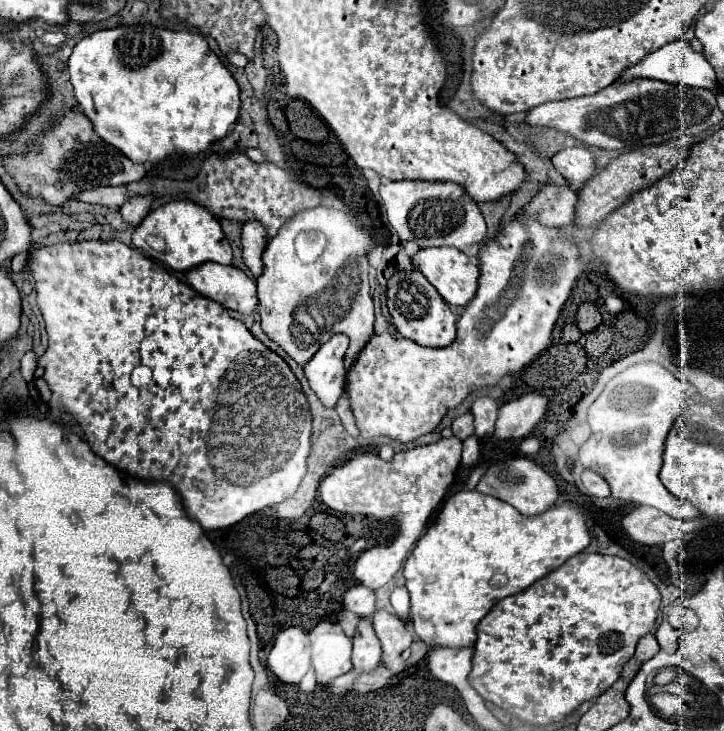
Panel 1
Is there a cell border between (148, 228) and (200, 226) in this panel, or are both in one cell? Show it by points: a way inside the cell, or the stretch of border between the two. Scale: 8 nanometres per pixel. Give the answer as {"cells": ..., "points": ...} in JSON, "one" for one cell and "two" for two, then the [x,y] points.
{"cells":"one","points":[[154,215],[168,215],[170,208],[191,224],[198,229]]}

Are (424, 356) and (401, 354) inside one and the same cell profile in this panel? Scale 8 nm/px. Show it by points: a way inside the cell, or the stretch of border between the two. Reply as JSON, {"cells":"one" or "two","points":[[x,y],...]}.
{"cells":"one","points":[[413,357]]}

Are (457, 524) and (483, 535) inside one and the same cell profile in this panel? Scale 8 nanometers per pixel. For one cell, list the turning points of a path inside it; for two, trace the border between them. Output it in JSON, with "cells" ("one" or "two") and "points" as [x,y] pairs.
{"cells":"one","points":[[470,527]]}

